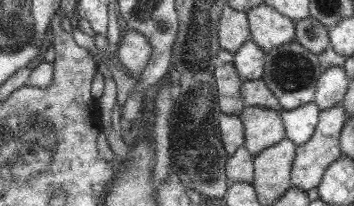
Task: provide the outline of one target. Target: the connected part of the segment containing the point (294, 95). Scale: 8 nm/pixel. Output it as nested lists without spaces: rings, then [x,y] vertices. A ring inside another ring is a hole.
[[[295,40],[266,53],[265,72],[261,79],[268,84],[269,89],[278,97],[283,110],[289,111],[312,103],[321,74],[322,68],[320,68],[318,56],[313,51],[306,50],[306,47]]]

